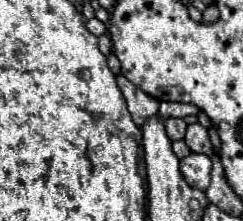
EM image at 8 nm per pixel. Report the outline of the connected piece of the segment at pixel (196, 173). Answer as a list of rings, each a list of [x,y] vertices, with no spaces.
[[[191,153],[181,159],[181,173],[191,187],[205,191],[211,179],[211,159],[201,153]]]

